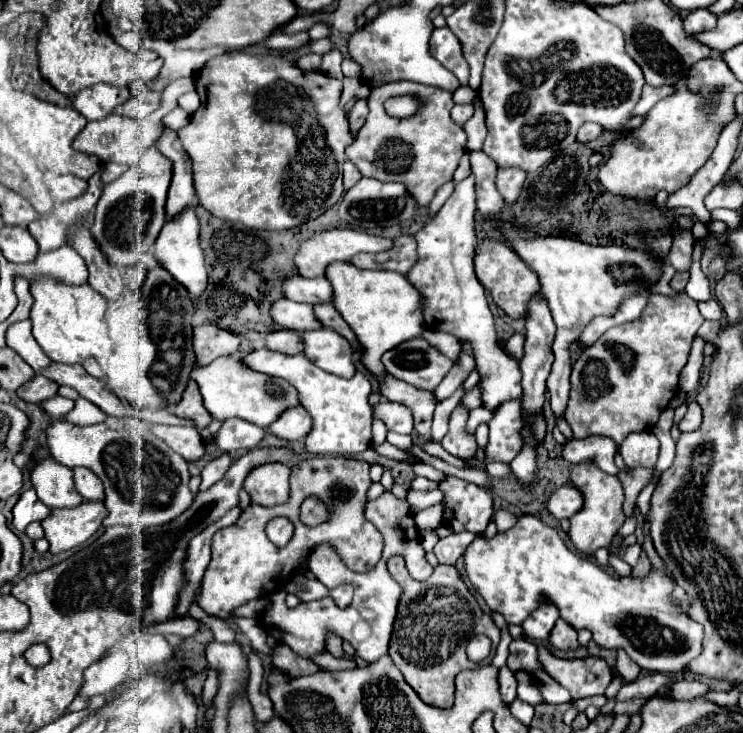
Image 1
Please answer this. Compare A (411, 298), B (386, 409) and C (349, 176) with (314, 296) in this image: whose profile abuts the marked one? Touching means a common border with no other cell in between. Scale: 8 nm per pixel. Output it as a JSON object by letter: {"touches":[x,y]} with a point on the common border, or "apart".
{"A":{"touches":[332,288]},"B":"apart","C":"apart"}

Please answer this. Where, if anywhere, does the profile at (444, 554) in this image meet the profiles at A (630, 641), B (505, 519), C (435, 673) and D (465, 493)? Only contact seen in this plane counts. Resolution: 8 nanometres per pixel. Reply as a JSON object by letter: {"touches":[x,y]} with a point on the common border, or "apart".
{"A":{"touches":[468,544]},"B":"apart","C":{"touches":[446,564]},"D":{"touches":[467,530]}}

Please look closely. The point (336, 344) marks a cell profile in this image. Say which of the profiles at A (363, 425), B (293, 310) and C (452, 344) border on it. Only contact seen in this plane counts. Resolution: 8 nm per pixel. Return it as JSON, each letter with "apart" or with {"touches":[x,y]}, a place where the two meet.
{"A":{"touches":[327,371]},"B":{"touches":[313,329]},"C":"apart"}

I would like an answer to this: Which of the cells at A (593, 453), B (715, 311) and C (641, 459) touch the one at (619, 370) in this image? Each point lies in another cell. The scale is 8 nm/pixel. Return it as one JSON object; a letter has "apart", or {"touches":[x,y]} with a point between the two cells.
{"A":{"touches":[598,435]},"B":{"touches":[700,311]},"C":{"touches":[634,431]}}

